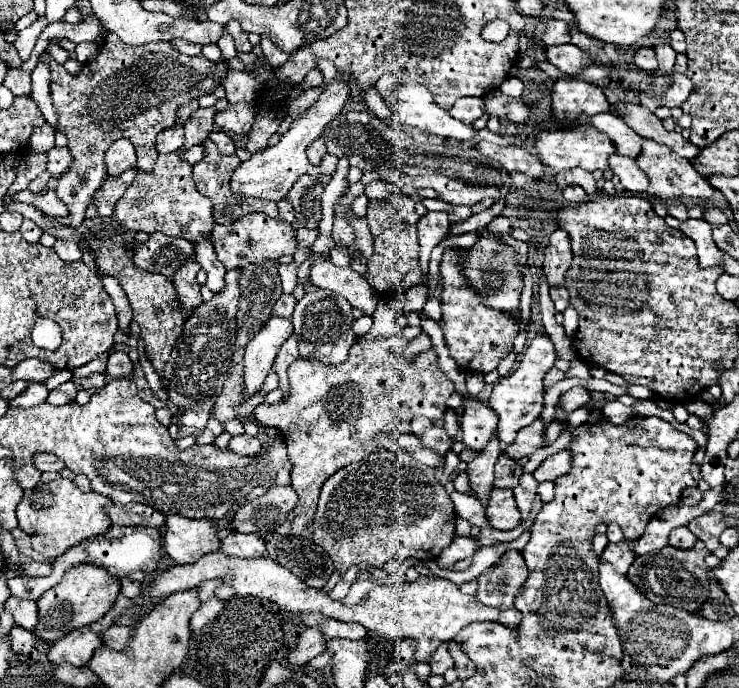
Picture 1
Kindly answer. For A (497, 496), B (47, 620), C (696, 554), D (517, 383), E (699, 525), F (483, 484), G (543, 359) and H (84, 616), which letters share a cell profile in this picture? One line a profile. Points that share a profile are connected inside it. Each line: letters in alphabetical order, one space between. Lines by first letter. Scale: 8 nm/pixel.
A
B H
C
D G
E
F

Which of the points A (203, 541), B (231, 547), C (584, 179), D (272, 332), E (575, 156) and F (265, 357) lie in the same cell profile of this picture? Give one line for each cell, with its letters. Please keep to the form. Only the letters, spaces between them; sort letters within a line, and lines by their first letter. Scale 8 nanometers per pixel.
A
B
C
D F
E

